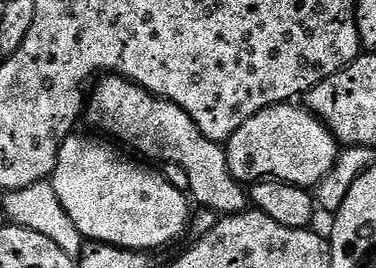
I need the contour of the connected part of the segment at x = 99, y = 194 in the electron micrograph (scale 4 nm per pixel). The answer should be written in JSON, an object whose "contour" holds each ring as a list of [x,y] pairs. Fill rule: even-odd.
{"contour":[[[70,135],[60,146],[52,183],[56,198],[60,198],[60,206],[64,206],[68,218],[76,222],[76,230],[80,230],[87,241],[128,248],[132,252],[150,252],[180,239],[186,228],[188,232],[192,224],[192,204],[187,193],[176,190],[176,186],[172,186],[172,182],[168,182],[161,171],[153,172],[145,168],[150,166],[131,158],[109,139],[93,140],[90,136],[78,135]]]}

